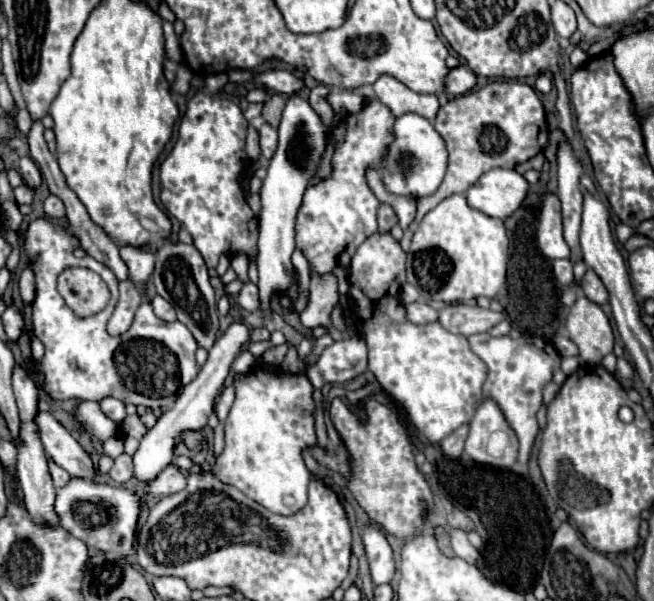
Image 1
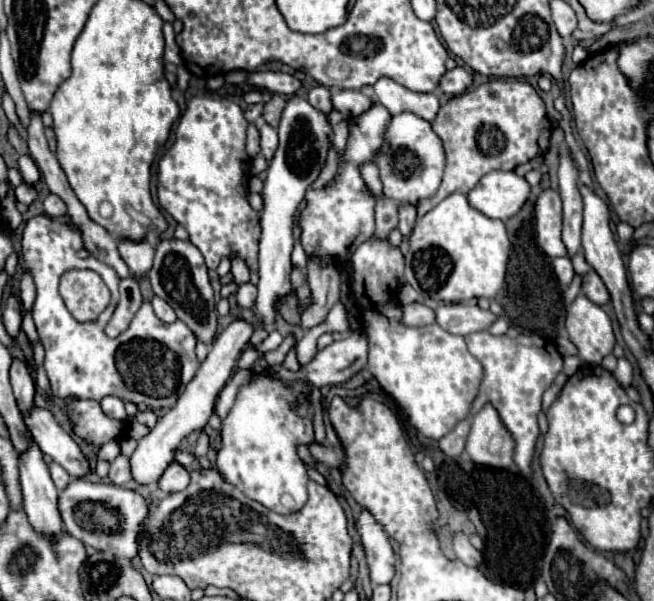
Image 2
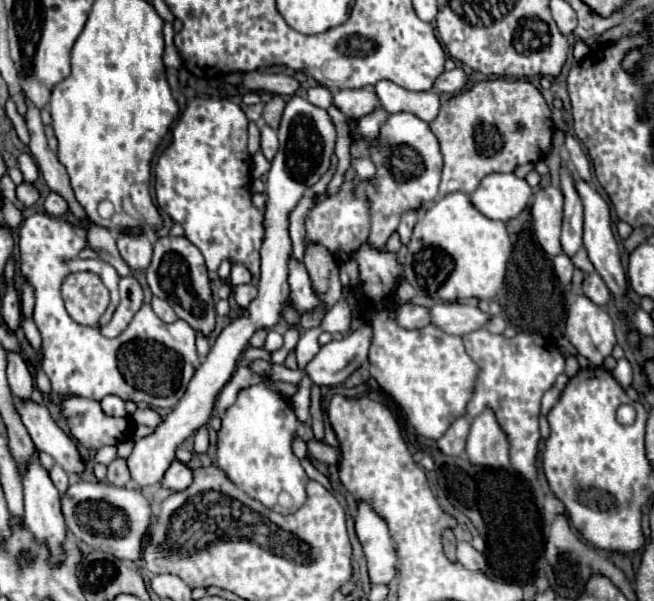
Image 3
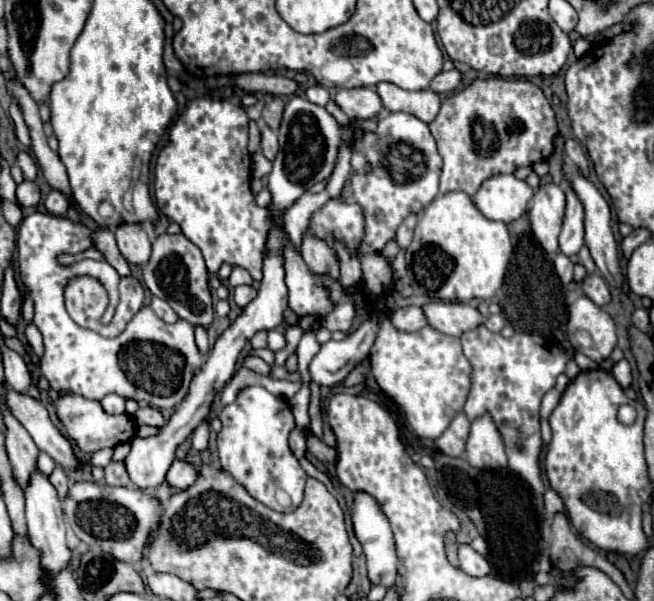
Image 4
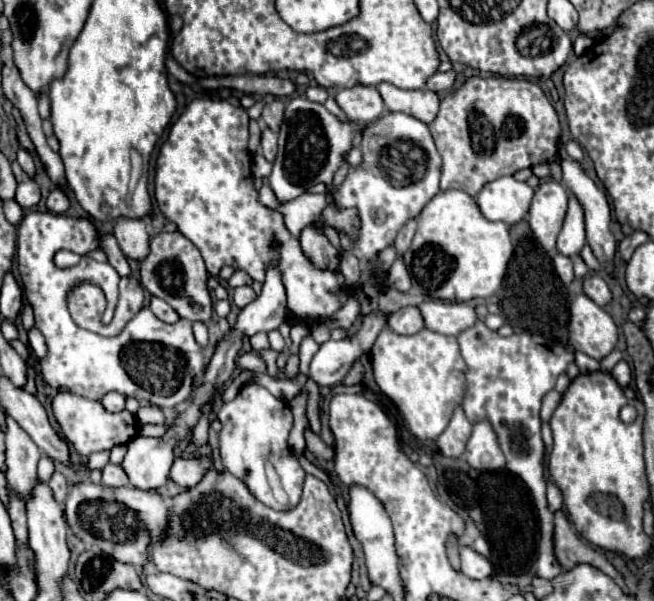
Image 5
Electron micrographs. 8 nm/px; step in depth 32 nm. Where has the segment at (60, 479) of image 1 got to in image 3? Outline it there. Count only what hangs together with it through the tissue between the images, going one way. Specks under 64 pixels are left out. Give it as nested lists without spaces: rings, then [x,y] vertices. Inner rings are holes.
[[[54,464],[54,468],[50,470],[50,480],[54,482],[54,486],[58,488],[60,494],[64,494],[68,490],[68,474],[64,470],[60,470],[58,464]]]

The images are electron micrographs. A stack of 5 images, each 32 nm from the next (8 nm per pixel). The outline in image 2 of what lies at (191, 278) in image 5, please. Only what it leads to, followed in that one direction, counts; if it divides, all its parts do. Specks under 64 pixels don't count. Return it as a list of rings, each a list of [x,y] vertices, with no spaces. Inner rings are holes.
[[[178,238],[160,240],[154,248],[154,252],[156,252],[154,264],[148,272],[148,280],[152,284],[154,294],[160,296],[162,300],[166,300],[174,308],[178,320],[186,322],[188,328],[196,334],[196,338],[210,346],[214,340],[214,334],[216,334],[218,312],[214,308],[214,292],[212,292],[212,286],[208,280],[204,256],[192,242],[178,240]]]

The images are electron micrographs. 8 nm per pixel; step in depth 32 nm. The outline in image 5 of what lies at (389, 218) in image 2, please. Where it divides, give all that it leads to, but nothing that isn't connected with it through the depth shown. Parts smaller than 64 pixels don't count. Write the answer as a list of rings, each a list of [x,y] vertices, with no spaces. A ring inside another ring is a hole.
[[[386,114],[382,118],[378,118],[376,122],[368,124],[362,130],[362,164],[360,166],[350,166],[346,178],[342,180],[342,184],[338,186],[338,190],[334,190],[334,202],[336,208],[356,208],[358,212],[358,232],[352,238],[346,232],[340,232],[340,246],[342,250],[354,254],[360,262],[360,266],[368,264],[368,260],[372,260],[378,252],[382,252],[384,248],[394,244],[394,238],[398,234],[398,230],[412,218],[416,218],[420,214],[420,210],[426,206],[428,198],[432,198],[434,194],[440,192],[438,184],[440,184],[440,166],[442,166],[442,158],[434,146],[434,140],[428,132],[428,126],[408,114]]]

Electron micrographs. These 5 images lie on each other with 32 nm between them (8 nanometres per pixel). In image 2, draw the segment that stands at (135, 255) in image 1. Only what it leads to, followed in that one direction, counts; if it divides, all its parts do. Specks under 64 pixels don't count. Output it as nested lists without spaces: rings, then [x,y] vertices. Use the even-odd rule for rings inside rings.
[[[120,238],[118,250],[120,250],[122,260],[128,264],[130,272],[136,278],[148,274],[148,270],[152,266],[152,258],[154,258],[154,248],[152,248],[152,244],[146,238],[142,238],[142,240]]]

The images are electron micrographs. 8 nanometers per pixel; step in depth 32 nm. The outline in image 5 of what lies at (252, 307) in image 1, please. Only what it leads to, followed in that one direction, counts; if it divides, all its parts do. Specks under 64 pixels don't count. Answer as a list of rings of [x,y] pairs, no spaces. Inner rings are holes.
[[[240,286],[240,288],[234,290],[234,304],[236,304],[238,308],[248,306],[254,298],[256,298],[256,294],[254,294],[252,286]]]

